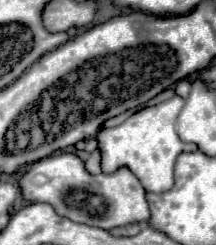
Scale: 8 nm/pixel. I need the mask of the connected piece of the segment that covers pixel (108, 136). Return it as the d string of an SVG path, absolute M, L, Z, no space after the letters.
M180 96L170 98L170 102L162 102L150 108L144 108L132 114L124 124L116 128L102 128L98 134L100 150L102 150L102 172L110 174L118 166L130 166L134 176L142 182L148 192L166 192L174 184L174 162L180 152L188 152L188 144L180 140L176 132L176 118L184 106Z

